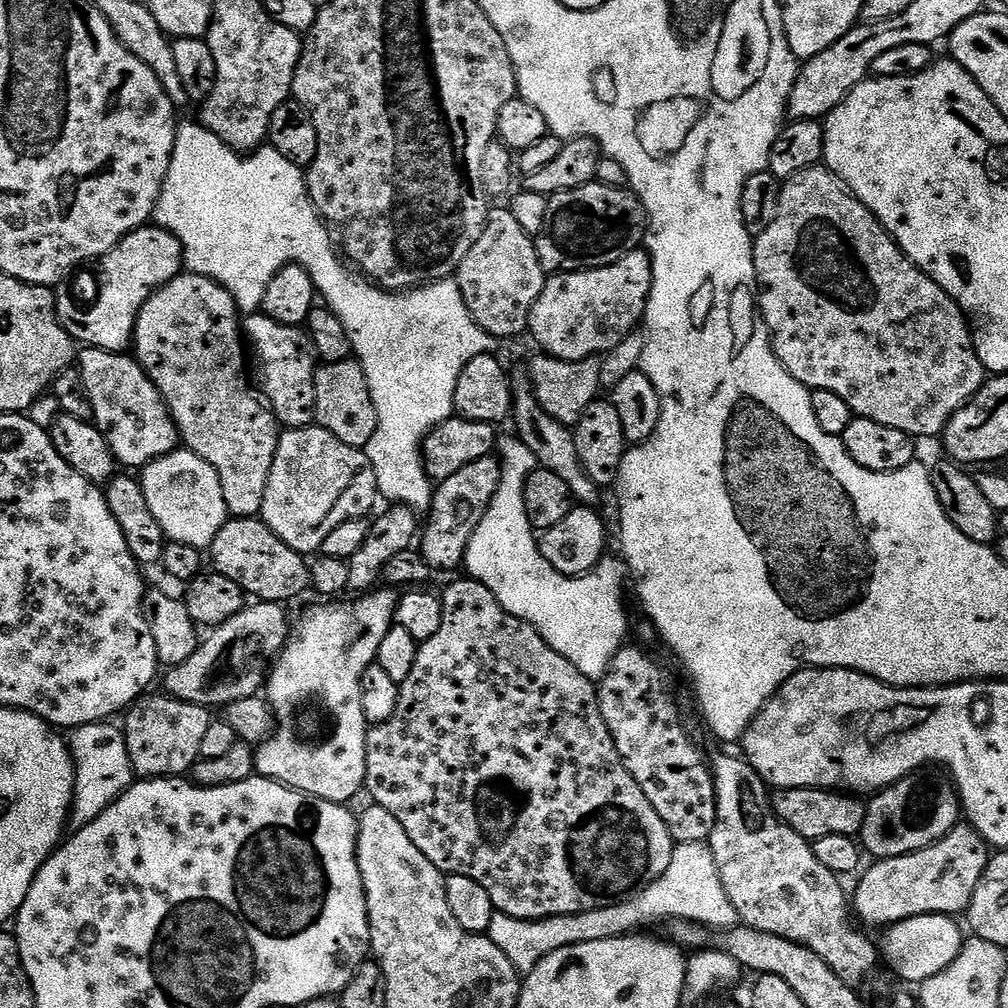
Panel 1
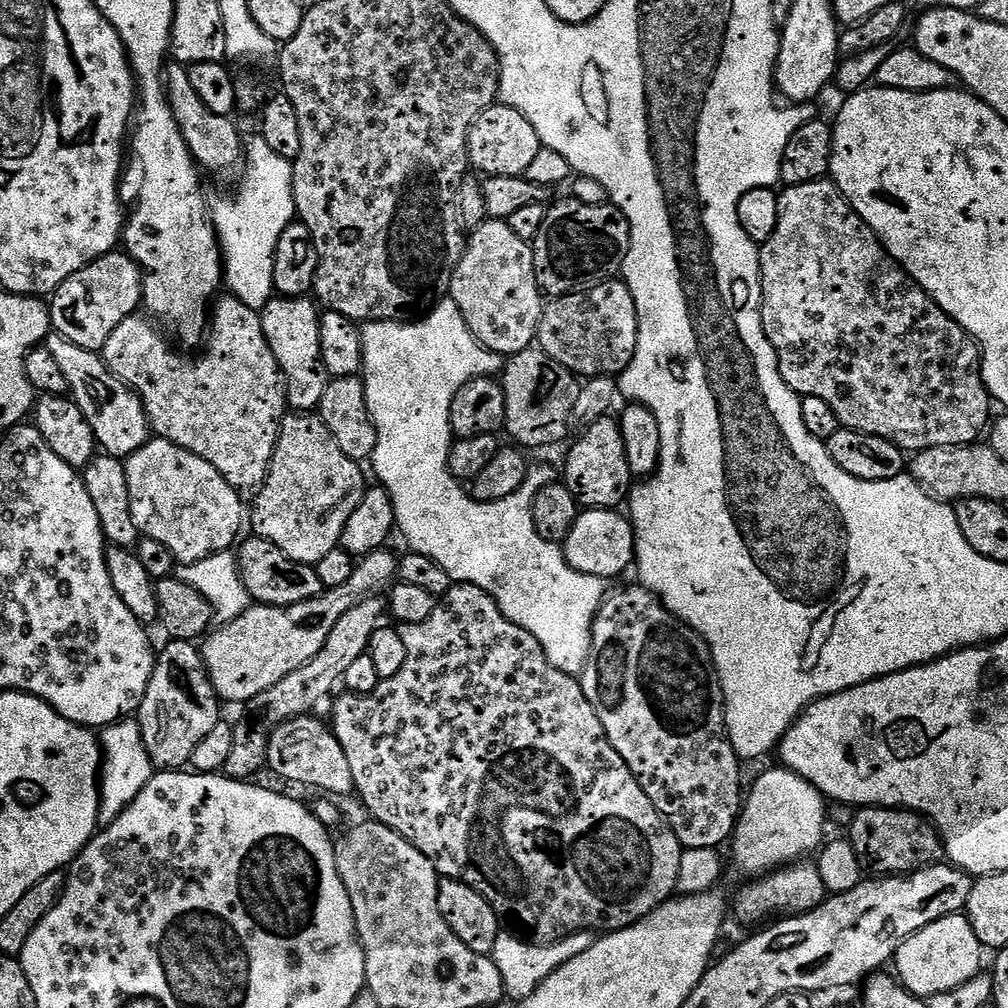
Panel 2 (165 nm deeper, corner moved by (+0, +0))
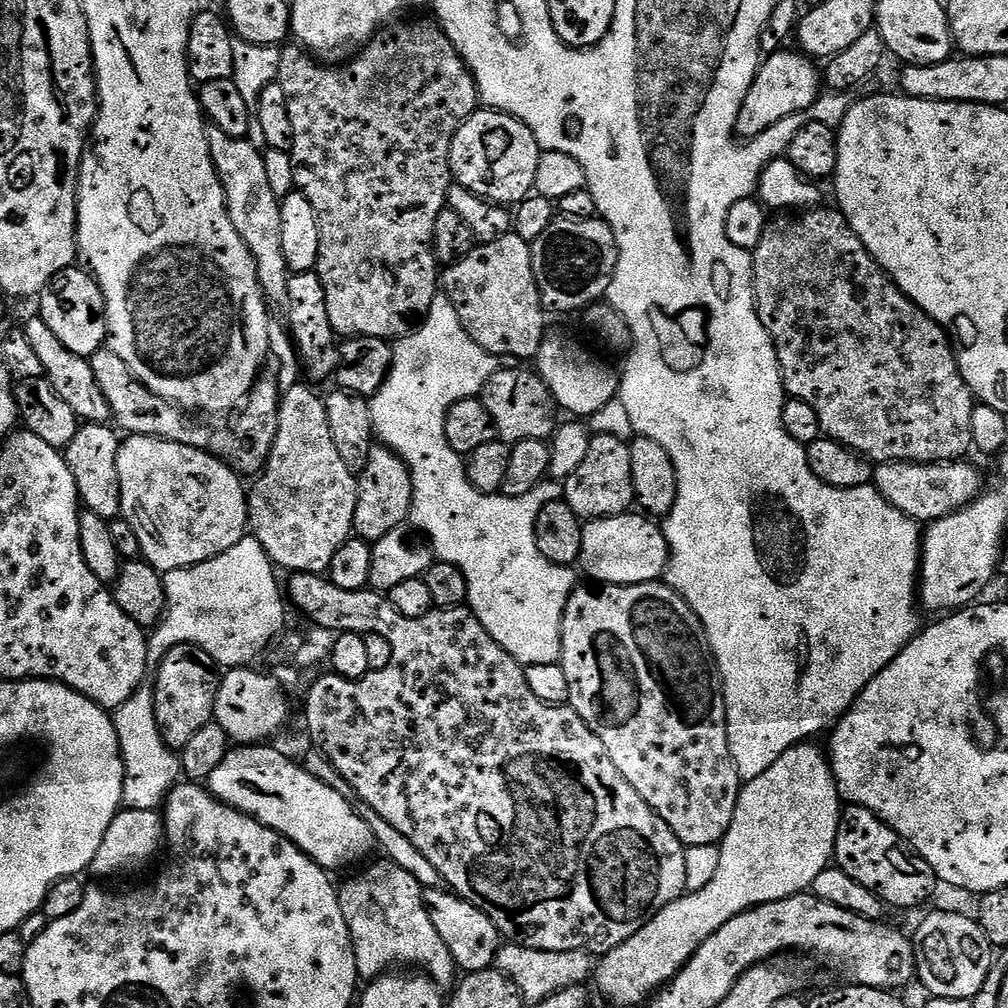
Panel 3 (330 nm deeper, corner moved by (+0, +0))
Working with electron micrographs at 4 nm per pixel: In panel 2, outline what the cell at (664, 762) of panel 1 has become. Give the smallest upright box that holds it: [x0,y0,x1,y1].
[578,586,742,850]

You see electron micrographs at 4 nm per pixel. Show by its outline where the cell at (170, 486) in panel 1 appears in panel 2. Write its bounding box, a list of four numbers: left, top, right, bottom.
[124,438,246,565]

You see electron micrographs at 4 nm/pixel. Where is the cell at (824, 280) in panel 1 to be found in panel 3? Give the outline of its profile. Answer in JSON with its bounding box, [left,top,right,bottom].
[752,206,977,464]

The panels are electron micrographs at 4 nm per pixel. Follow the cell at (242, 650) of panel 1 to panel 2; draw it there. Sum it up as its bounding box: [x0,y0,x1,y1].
[202,550,397,705]

